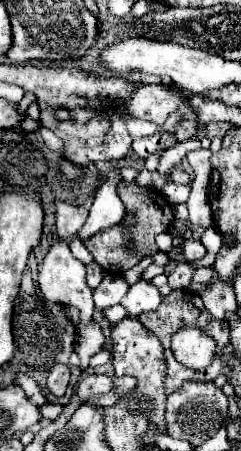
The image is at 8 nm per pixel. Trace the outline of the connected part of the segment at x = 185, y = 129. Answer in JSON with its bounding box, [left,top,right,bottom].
[176,119,196,141]

